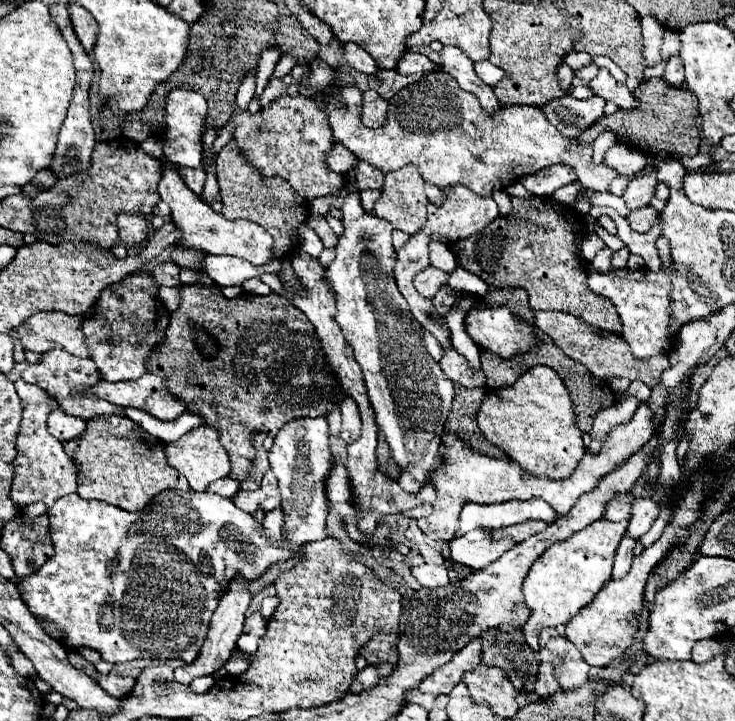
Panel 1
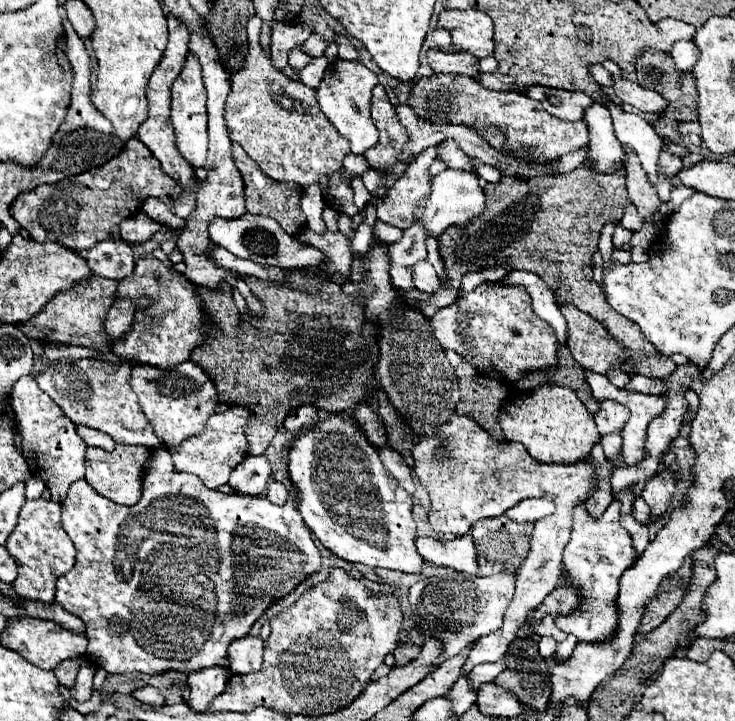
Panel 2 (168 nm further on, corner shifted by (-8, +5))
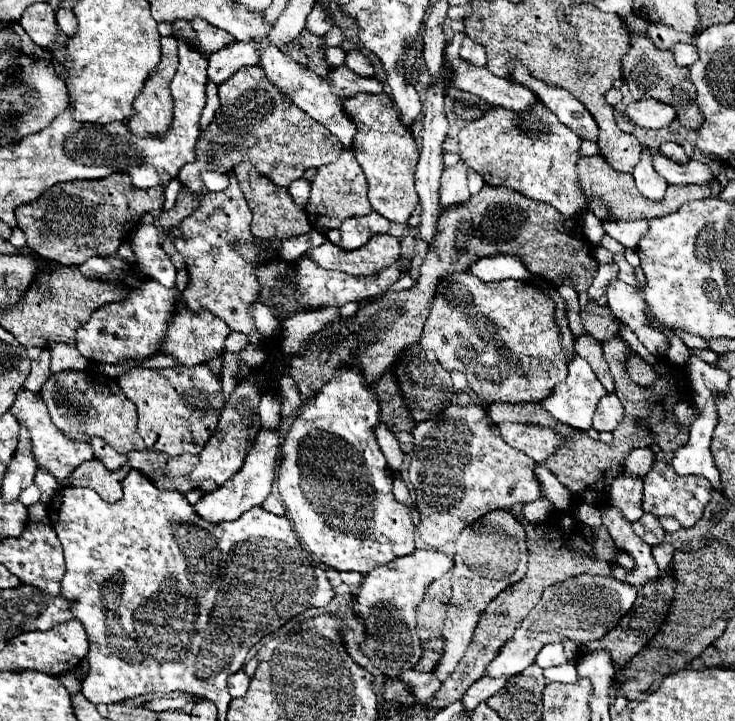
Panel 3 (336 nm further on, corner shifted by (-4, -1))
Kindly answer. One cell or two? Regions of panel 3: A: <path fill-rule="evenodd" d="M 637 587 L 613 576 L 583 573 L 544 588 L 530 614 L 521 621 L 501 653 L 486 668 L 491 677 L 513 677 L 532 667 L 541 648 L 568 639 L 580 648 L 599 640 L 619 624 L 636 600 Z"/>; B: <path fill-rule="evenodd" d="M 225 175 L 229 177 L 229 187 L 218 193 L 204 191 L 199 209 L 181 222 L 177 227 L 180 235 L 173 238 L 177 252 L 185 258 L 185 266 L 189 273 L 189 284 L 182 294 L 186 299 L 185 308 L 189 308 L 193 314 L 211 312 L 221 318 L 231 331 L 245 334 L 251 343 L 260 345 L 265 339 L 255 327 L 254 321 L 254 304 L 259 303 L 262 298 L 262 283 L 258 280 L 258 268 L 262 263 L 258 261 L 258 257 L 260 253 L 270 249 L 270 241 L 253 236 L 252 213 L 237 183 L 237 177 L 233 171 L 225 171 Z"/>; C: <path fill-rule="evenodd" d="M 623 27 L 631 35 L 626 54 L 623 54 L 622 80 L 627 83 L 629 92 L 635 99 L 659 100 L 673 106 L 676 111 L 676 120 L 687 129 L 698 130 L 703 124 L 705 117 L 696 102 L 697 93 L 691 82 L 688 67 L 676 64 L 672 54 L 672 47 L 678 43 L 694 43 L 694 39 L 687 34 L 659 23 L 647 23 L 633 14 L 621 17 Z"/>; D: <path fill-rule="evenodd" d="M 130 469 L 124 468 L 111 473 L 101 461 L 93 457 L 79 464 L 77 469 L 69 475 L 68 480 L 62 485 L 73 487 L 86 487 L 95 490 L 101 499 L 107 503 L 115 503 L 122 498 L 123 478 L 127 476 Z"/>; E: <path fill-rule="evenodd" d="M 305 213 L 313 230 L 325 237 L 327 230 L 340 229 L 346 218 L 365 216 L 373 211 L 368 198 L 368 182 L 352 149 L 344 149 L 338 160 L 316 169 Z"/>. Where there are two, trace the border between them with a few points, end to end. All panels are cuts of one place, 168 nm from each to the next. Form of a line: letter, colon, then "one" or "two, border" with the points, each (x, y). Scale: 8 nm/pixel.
A: one
B: one
C: two, border (649, 23), (646, 34), (659, 47), (671, 51)
D: one
E: one

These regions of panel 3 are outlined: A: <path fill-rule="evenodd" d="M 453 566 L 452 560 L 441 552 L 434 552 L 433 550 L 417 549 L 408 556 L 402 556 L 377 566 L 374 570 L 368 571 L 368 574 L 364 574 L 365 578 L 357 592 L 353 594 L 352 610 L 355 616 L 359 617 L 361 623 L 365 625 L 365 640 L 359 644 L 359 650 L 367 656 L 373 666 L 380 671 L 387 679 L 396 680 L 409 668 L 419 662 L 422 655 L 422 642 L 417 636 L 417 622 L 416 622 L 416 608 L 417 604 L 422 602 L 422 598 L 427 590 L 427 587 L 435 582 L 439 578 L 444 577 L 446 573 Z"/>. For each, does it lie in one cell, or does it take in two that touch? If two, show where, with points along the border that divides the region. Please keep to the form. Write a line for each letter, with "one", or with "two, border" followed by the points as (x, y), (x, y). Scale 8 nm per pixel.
A: one

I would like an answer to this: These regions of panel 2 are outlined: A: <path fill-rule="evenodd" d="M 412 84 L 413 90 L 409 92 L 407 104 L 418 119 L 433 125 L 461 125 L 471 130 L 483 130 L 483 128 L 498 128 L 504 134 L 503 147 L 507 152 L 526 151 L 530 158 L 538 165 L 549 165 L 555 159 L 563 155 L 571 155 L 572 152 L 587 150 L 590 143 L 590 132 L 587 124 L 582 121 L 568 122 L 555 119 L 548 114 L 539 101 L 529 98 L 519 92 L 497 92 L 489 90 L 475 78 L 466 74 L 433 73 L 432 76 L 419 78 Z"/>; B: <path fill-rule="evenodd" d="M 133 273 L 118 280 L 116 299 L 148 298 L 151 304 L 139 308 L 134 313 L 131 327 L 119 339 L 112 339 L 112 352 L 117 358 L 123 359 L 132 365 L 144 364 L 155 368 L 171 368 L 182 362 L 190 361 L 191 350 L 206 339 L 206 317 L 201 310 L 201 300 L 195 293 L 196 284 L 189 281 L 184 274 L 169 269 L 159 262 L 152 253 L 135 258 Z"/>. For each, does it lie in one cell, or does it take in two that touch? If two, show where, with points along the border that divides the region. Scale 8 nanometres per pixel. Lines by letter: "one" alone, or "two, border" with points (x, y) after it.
A: one
B: one

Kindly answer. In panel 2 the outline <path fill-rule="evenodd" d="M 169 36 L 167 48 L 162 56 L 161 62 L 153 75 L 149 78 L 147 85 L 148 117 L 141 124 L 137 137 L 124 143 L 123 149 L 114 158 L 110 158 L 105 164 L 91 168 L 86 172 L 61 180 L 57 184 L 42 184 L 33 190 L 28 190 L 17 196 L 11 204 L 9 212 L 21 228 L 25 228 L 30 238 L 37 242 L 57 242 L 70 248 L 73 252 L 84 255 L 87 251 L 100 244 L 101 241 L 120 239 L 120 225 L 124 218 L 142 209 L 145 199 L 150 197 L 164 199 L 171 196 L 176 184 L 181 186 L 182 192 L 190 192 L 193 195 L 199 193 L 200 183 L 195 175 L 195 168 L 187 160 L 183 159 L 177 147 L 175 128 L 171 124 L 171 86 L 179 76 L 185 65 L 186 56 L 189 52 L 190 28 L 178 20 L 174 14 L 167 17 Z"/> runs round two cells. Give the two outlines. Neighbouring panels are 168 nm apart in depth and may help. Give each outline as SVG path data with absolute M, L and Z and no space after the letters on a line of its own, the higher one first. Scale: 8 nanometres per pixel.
M169 14L167 21L169 28L167 48L162 56L161 62L159 62L155 71L153 71L151 78L149 78L146 91L148 117L141 124L137 137L149 148L153 156L159 160L163 172L167 176L170 176L172 181L181 186L182 192L190 192L196 195L199 193L200 183L195 175L195 168L192 168L191 164L183 159L182 154L179 152L175 128L171 124L172 121L169 112L171 105L171 86L185 65L186 56L189 52L188 45L191 32L190 28L182 20L178 20L174 14Z
M135 137L124 143L121 152L101 166L61 180L57 184L42 184L19 194L12 202L9 212L21 228L29 232L31 239L37 242L57 242L79 255L84 255L101 241L120 239L120 225L124 218L139 212L147 198L170 197L175 186L176 183L163 172L159 160L138 137Z

